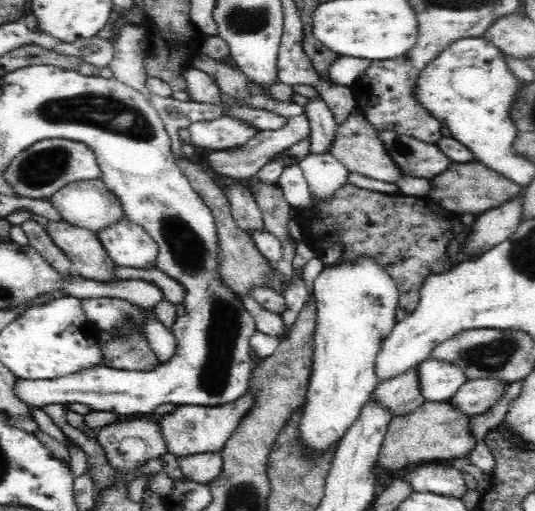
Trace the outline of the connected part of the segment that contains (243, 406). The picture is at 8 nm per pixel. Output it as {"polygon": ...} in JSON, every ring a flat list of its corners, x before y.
{"polygon":[[245,394,242,397,238,397,235,401,230,401,230,403,224,405,216,405,215,407,207,407,206,405,176,406,174,412,166,413,162,416,156,416,154,413,117,414,116,424,124,423,124,421,134,421,134,419,149,419,149,421,155,421,159,426,167,448,167,453,160,458,162,463,161,470,172,479,182,479,184,475,180,471,177,458,198,453,220,453,226,441,229,440,231,434,240,424,240,419,250,411,251,405,253,405,253,397]]}

